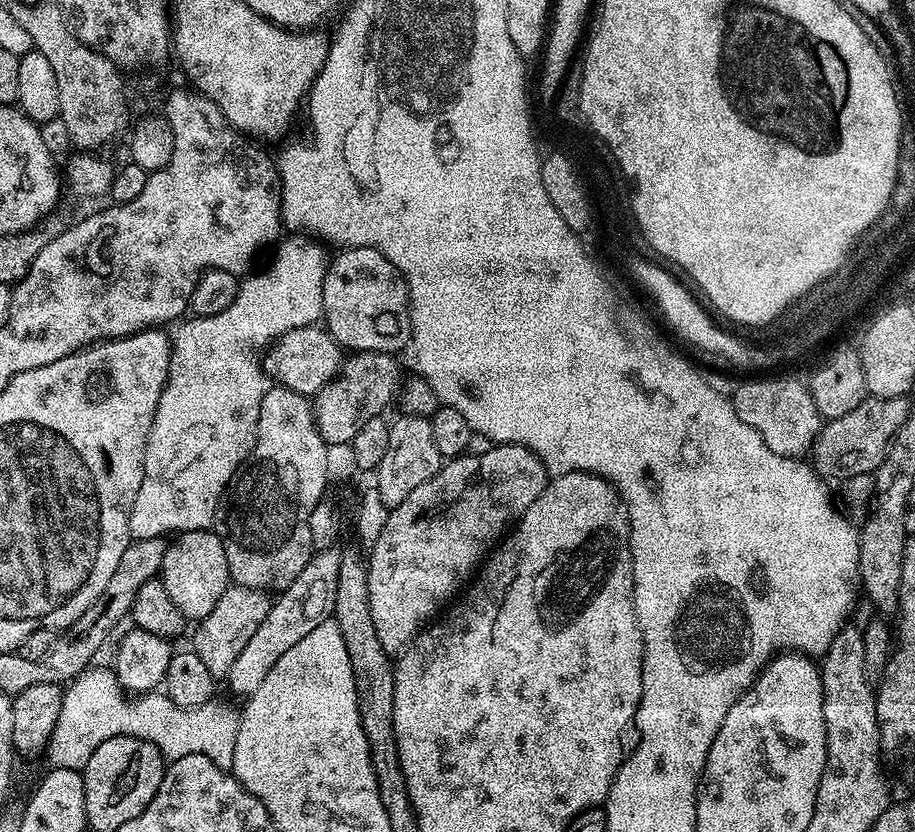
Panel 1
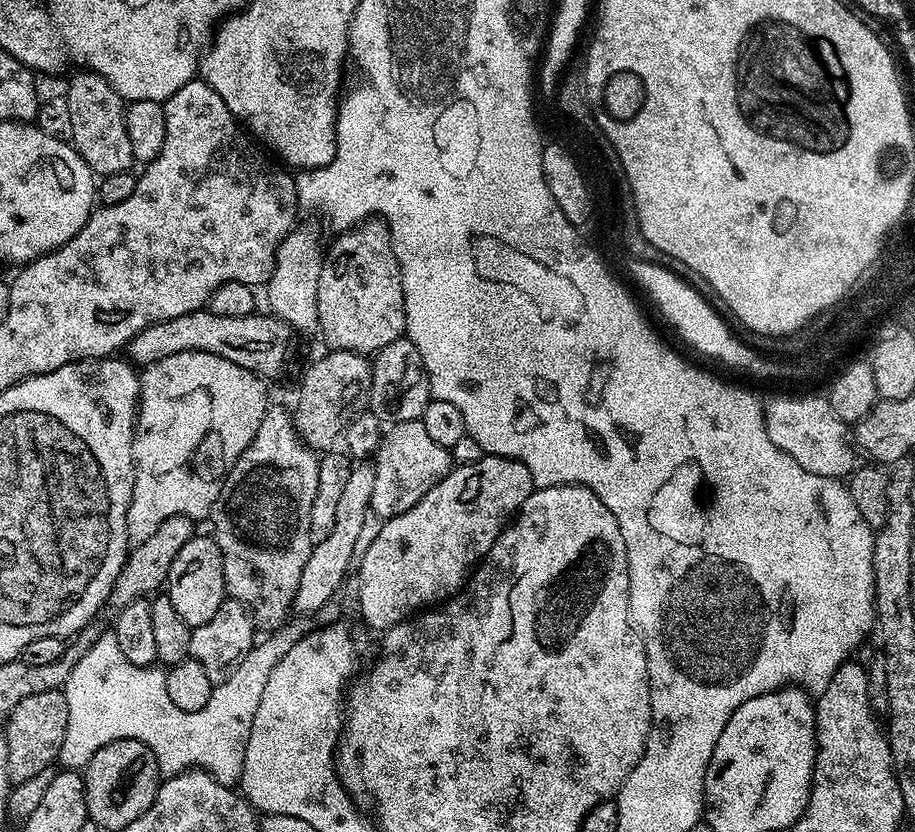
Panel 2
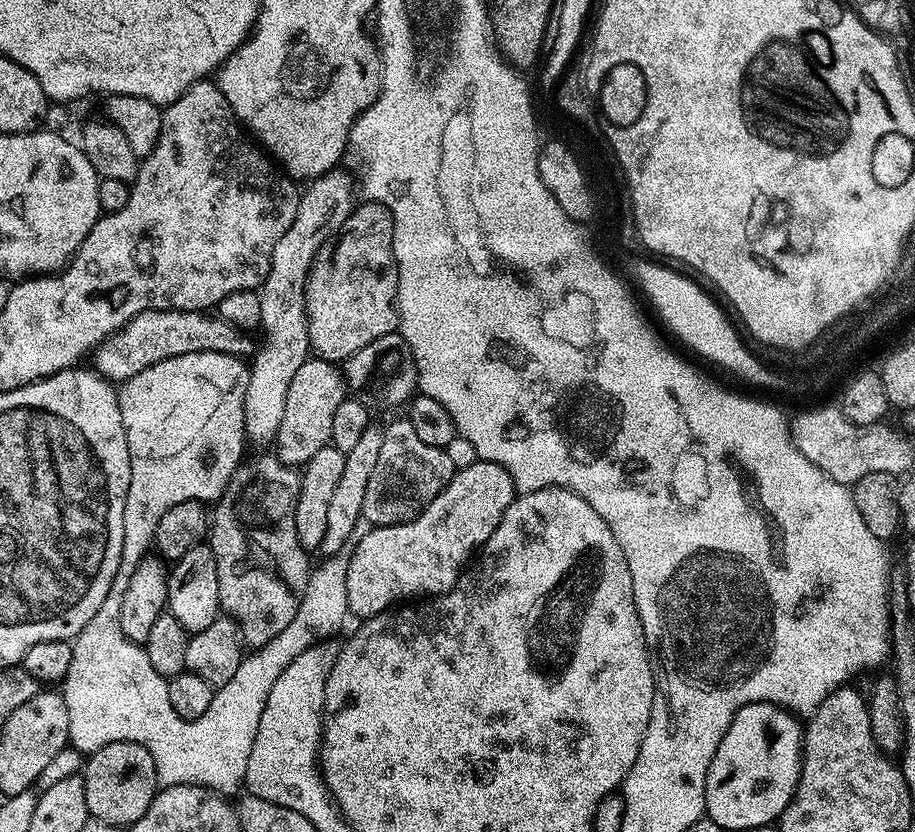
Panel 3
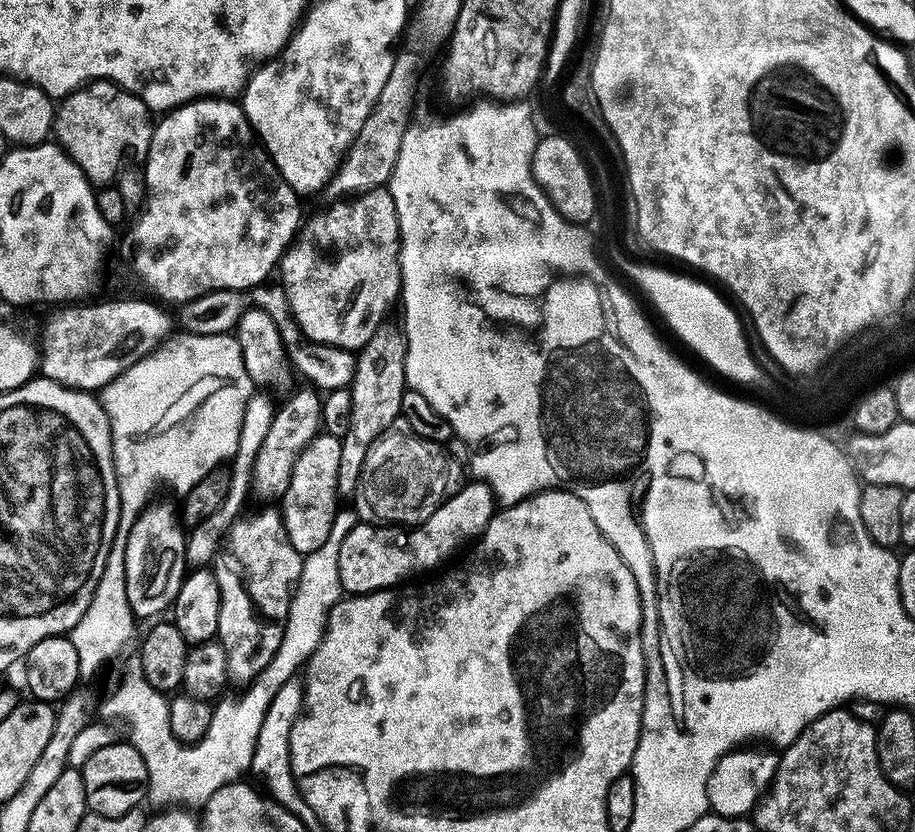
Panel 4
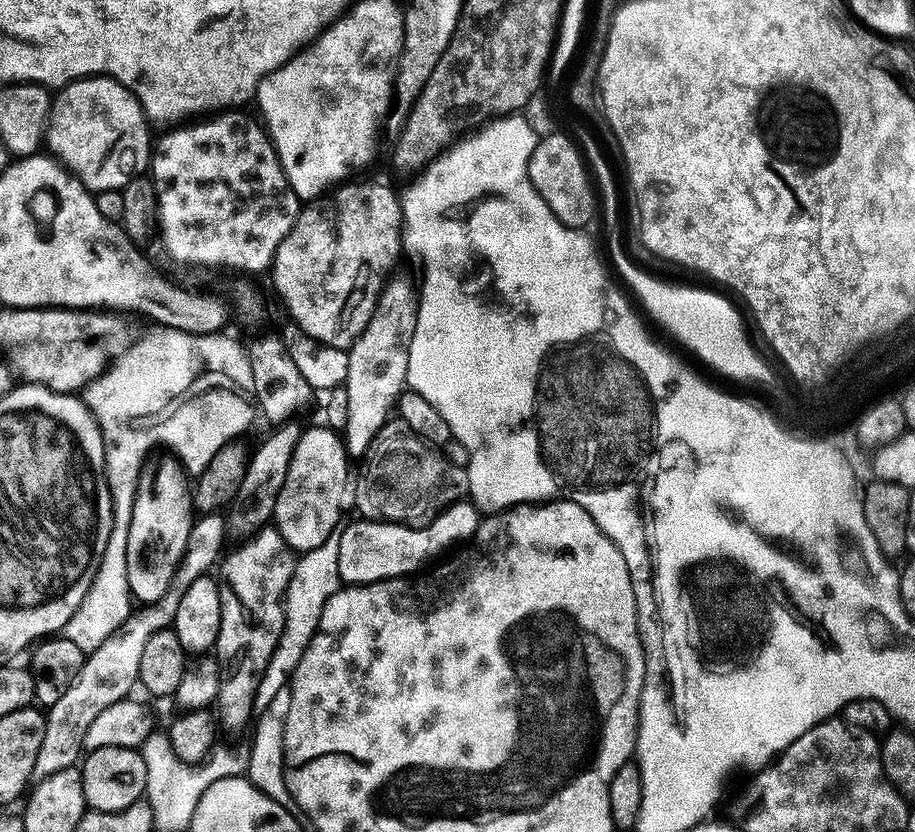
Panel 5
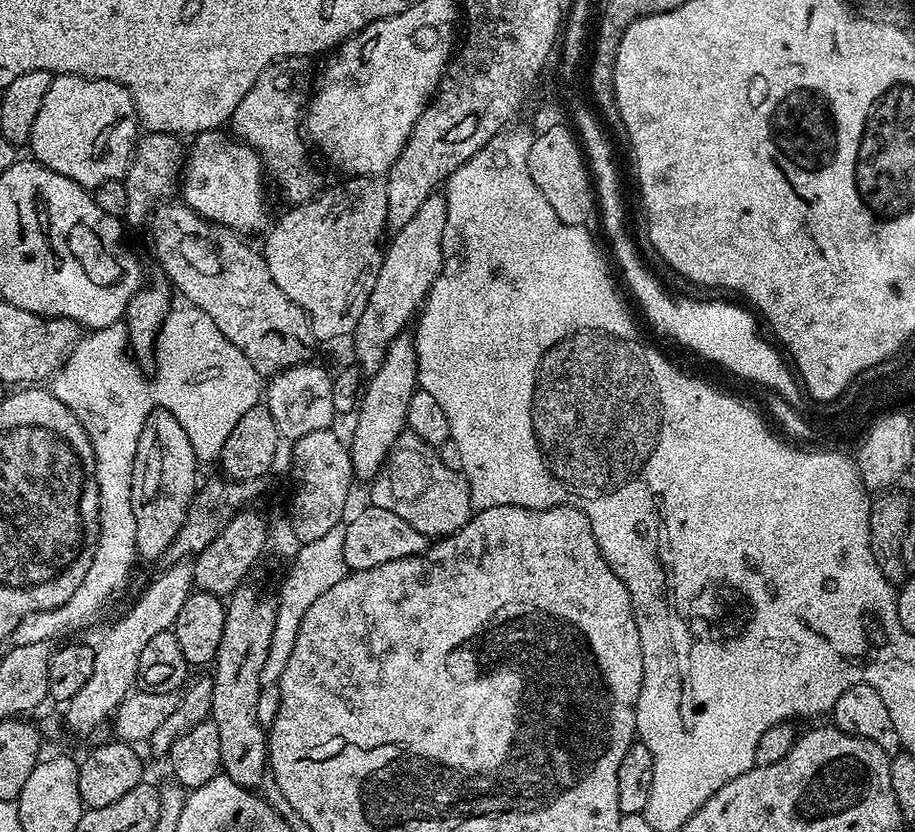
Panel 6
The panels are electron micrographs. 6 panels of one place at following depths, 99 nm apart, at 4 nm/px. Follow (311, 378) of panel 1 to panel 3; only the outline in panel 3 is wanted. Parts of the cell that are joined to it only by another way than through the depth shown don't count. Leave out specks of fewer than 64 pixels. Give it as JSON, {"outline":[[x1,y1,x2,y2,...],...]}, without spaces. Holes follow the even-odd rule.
{"outline":[[143,312,129,324,123,324,118,331,110,334,94,349,95,371,109,382,123,382,142,374,150,366,166,358,178,358,178,354,191,352,221,352,231,356,248,358,253,355,251,335,226,322,218,314,202,312]]}

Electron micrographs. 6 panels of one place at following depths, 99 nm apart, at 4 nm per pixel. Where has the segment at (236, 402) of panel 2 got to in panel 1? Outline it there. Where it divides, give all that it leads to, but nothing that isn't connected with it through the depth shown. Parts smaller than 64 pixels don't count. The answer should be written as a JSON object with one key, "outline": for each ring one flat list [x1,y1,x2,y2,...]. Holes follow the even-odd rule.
{"outline":[[299,234,287,238,275,245,276,253,268,268,253,271,240,280,234,302,226,310,213,316,192,316,175,325,166,386,158,398,144,451,142,486,138,486,138,498,134,498,134,506,128,511,128,535,132,540,167,537,168,532,208,530,215,525,220,496,256,441,262,398,270,387,256,348,263,349,292,328,316,324,323,317,322,286,329,257,324,257,320,249,323,247,315,239]]}

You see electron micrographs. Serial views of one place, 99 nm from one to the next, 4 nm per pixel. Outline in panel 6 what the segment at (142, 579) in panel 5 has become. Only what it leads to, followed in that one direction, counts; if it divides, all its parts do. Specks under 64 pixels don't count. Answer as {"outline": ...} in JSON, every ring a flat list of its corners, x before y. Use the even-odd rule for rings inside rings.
{"outline":[[160,406,148,415,134,454,132,513,136,527,136,555,141,561,156,560,167,553,184,524,188,502,198,487,194,446,186,434,183,419,172,412,175,411]]}

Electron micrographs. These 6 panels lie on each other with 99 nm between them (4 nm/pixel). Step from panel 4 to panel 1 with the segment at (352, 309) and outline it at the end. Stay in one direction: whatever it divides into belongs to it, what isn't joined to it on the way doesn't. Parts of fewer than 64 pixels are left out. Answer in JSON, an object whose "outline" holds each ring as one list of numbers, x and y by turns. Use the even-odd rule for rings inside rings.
{"outline":[[344,248,335,257,331,257,328,265,328,272,324,275,324,285,322,286,322,302,324,303,323,323,326,325,328,333,334,337,341,349,352,352,391,352,399,353,399,348,407,349,412,335,412,318,408,311,408,287,404,281,404,275,398,271,390,262,390,258,383,256,377,248]]}

